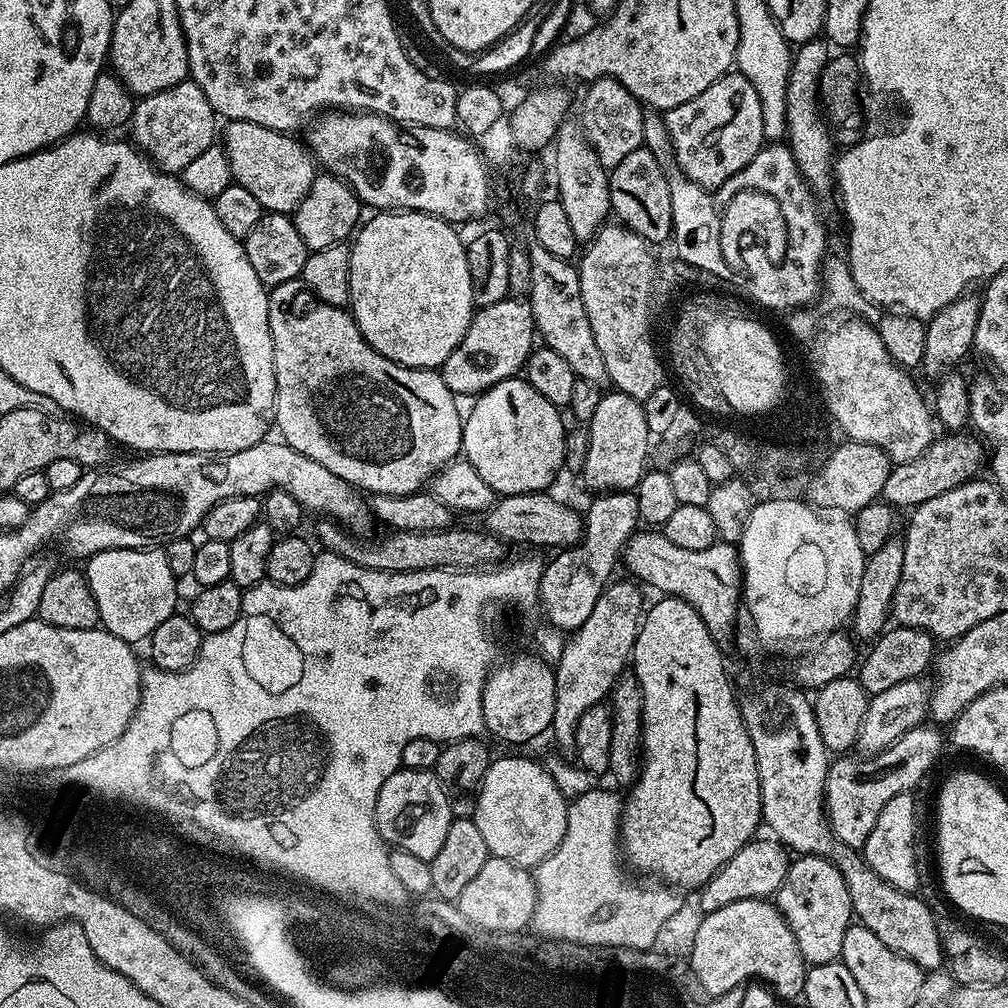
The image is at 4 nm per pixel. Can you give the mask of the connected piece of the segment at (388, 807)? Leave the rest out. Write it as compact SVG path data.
M400 767L390 774L390 778L386 778L386 782L382 782L382 790L378 790L377 837L393 849L431 862L438 850L442 850L442 842L446 840L454 819L452 804L448 799L449 793L440 784L435 771Z

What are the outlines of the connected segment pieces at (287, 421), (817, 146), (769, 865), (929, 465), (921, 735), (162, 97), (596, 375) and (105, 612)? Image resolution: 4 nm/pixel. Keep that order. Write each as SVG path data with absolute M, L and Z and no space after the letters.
M276 290L268 297L268 321L270 322L270 334L272 335L272 345L274 346L274 382L276 383L276 407L274 409L274 428L278 433L279 439L285 444L289 444L294 450L298 450L298 454L306 454L306 458L314 458L314 462L322 462L322 466L326 466L326 470L330 470L330 474L338 474L338 478L342 478L347 484L351 484L353 488L359 490L364 494L394 494L395 496L405 496L411 492L421 491L431 481L432 477L440 471L441 468L450 463L451 460L457 459L461 455L462 445L464 443L464 425L462 423L462 408L458 405L458 398L448 389L446 382L440 377L439 371L431 368L407 368L401 364L394 363L390 358L386 358L382 354L378 354L378 350L374 350L366 342L366 338L362 334L362 330L358 330L355 318L352 317L351 311L347 307L335 308L329 304L321 304L319 302L313 303L313 308L308 308L305 312L300 312L297 316L288 316L288 312L280 303L283 302L283 291Z
M823 39L807 40L806 43L799 45L792 57L792 69L786 86L786 122L788 123L786 143L798 162L798 170L802 170L806 182L816 194L821 194L820 192L826 191L827 188L829 191L834 184L832 136L828 133L829 125L818 103L820 69L826 66L829 55L829 45Z
M753 838L746 846L730 858L707 882L698 890L700 896L700 912L707 914L714 910L722 910L722 906L730 906L730 902L742 902L743 900L763 900L775 897L788 879L788 865L790 856L787 851L775 839L760 840Z
M963 433L944 436L944 438L937 437L923 455L914 462L902 463L893 467L881 492L885 503L902 510L913 508L922 502L929 501L930 498L946 493L954 486L964 484L979 473L977 471L983 460L984 463L986 460L986 450L985 447L984 450L982 448L983 443L977 437L970 438L968 434Z
M919 726L898 738L888 749L876 755L844 754L828 765L828 777L824 787L824 810L832 833L846 846L863 849L882 806L894 798L894 794L912 792L915 784L932 768L940 756L946 740L940 737L941 729L936 726Z
M191 78L178 82L174 86L170 86L166 90L158 90L158 94L150 94L149 96L141 97L135 106L135 110L132 112L132 118L129 123L129 130L132 130L131 139L133 143L136 144L138 148L156 165L157 168L162 172L170 172L173 174L183 173L186 166L190 166L190 162L194 162L194 158L198 158L198 154L202 154L202 150L206 150L213 144L218 136L218 124L216 128L216 123L218 123L218 117L215 110L210 106L210 102L206 102L206 94L202 94L202 86L198 86Z
M535 242L529 243L527 250L531 281L530 294L526 299L532 305L539 339L570 365L570 370L574 370L577 380L585 380L597 386L607 385L609 379L606 374L606 362L594 342L590 318L586 318L577 265L550 254L550 250Z
M111 548L87 557L88 585L98 602L100 624L105 632L136 646L147 641L166 618L176 611L178 577L170 570L160 548Z

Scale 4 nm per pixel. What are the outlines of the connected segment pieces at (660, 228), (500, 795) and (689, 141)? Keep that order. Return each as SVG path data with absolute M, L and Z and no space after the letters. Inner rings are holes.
M641 147L630 150L616 168L608 172L609 202L615 219L637 232L649 245L657 246L672 235L672 203L670 202L670 186L666 182L666 174L662 174L662 166L658 166L654 154Z
M497 755L485 770L475 796L474 819L489 853L506 862L514 862L520 868L535 869L536 865L541 864L560 845L566 834L569 801L562 794L562 790L558 790L547 767L536 760L527 760L524 756Z
M735 70L718 78L714 86L706 86L698 98L690 98L690 102L682 102L682 106L663 113L663 117L682 174L703 188L722 186L722 182L747 166L766 143L758 93L747 78Z

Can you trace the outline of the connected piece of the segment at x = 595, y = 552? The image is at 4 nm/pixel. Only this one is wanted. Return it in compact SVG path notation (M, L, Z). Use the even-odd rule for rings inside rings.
M635 491L605 492L595 499L589 506L588 513L583 513L584 531L579 544L557 551L553 555L556 557L552 561L549 559L544 565L538 604L541 609L544 607L544 612L548 615L547 623L565 634L571 634L582 626L582 622L585 622L597 605L599 596L613 579L612 571L616 564L618 568L621 563L621 549L608 548L608 540L619 545L623 536L636 535L641 523Z

